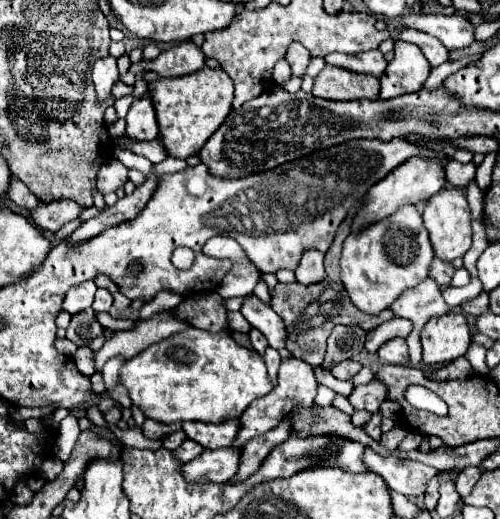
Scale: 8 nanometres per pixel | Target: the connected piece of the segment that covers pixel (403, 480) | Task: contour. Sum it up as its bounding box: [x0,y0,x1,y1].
[365,447,437,497]

